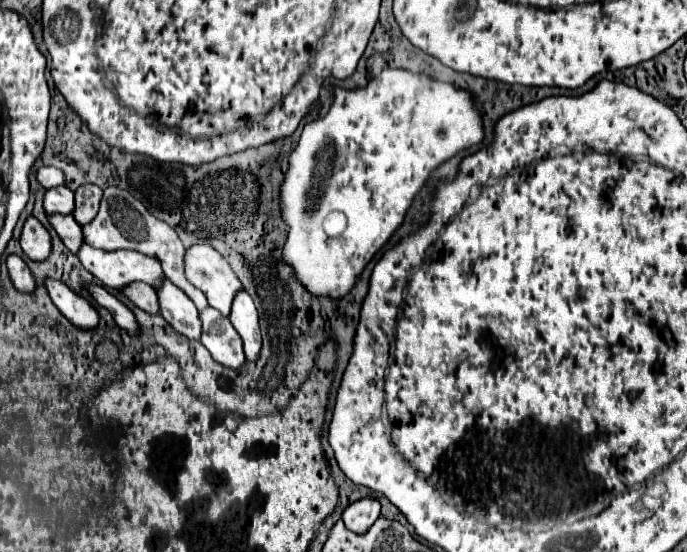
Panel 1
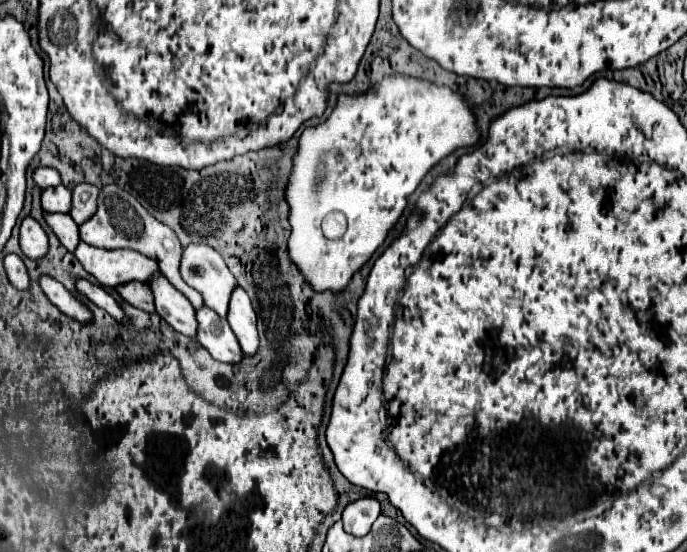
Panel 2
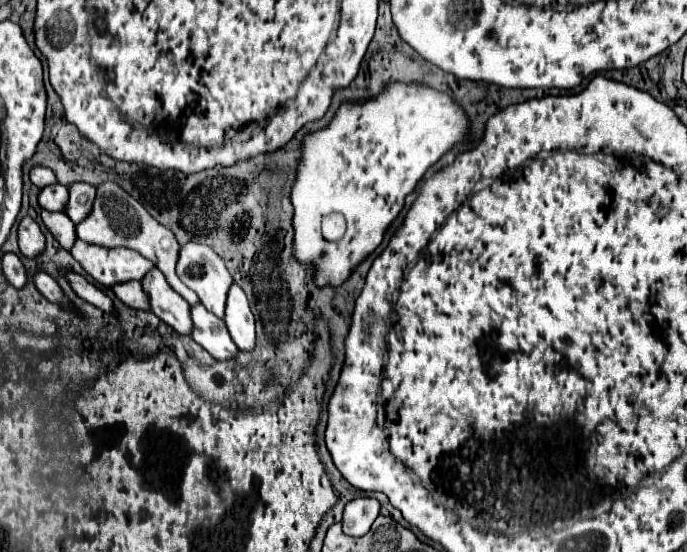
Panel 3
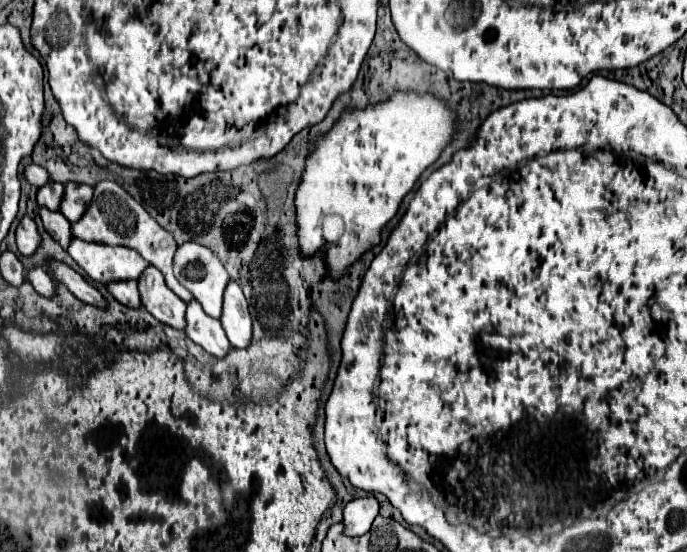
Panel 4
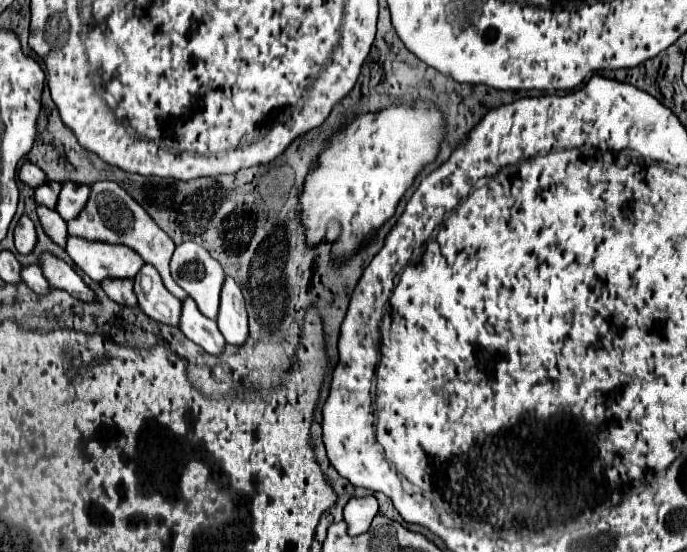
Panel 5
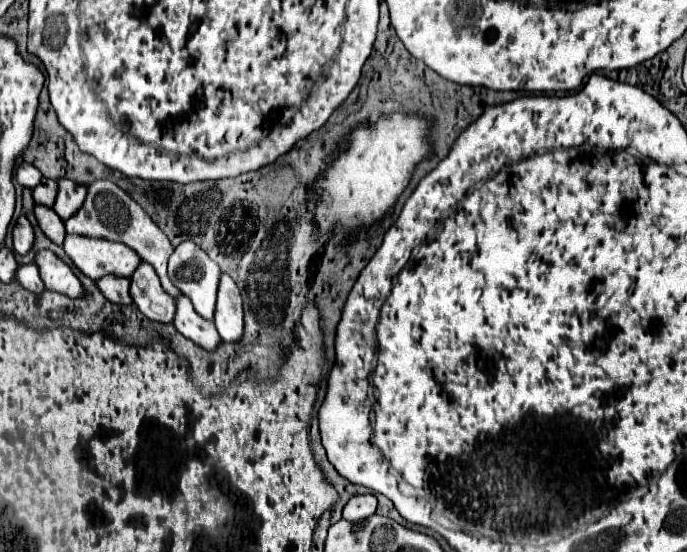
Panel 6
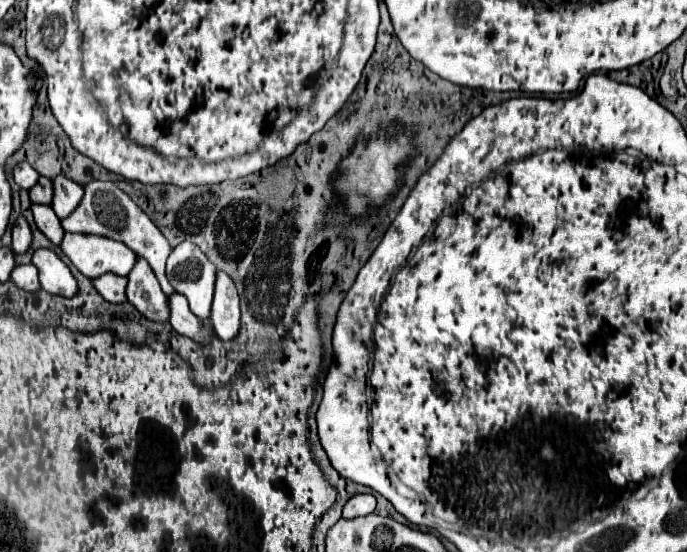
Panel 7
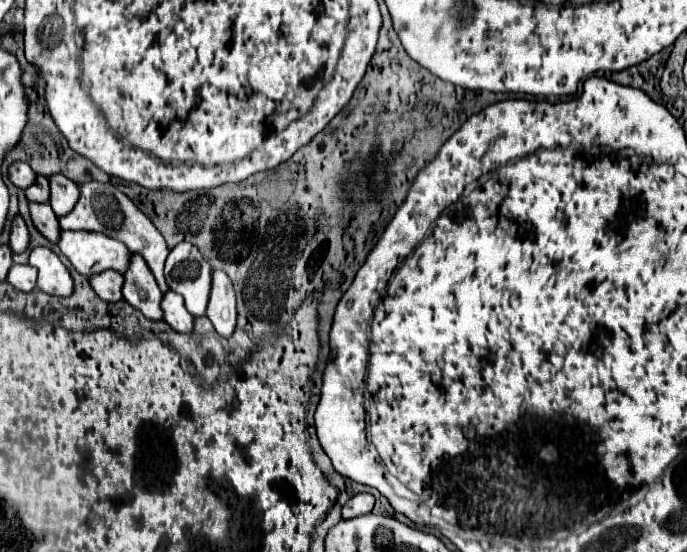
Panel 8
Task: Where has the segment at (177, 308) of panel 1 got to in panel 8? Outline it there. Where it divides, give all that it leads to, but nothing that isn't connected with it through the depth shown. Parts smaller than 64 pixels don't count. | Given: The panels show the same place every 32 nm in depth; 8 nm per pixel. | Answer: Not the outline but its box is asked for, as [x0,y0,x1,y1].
[122,254,162,320]

